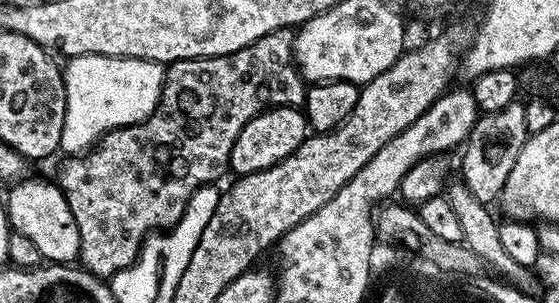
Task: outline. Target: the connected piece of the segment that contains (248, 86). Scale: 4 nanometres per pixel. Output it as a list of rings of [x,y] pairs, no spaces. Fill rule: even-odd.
[[[289,29],[272,31],[267,33],[267,37],[259,37],[259,41],[255,41],[230,55],[212,55],[206,59],[180,59],[168,64],[165,67],[165,80],[161,86],[159,101],[152,113],[142,123],[116,127],[114,131],[108,131],[107,134],[102,135],[100,140],[84,153],[62,158],[59,186],[61,192],[65,194],[67,205],[71,209],[71,217],[75,217],[75,225],[79,225],[79,249],[81,250],[79,263],[84,270],[98,277],[111,277],[115,273],[131,267],[133,262],[137,260],[137,255],[141,252],[141,244],[150,235],[174,227],[183,217],[183,213],[195,192],[201,187],[216,184],[218,182],[216,179],[221,174],[226,174],[229,171],[229,154],[235,145],[235,137],[239,137],[239,133],[243,133],[243,129],[256,115],[263,114],[271,107],[304,108],[307,84],[305,78],[301,76],[297,62],[293,59],[293,37],[294,32]]]

